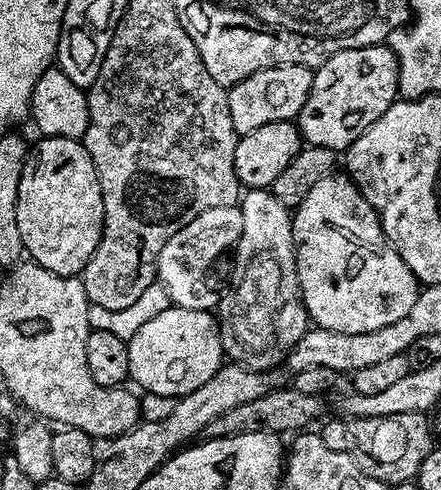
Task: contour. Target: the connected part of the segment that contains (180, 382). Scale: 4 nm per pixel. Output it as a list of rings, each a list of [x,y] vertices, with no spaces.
[[[172,307],[161,311],[161,315],[153,315],[141,326],[141,328],[130,334],[127,341],[129,355],[130,380],[136,381],[143,389],[156,393],[159,397],[171,397],[178,399],[197,391],[197,387],[205,387],[213,375],[225,363],[225,354],[221,335],[219,334],[219,322],[214,312],[206,309],[181,309]]]

